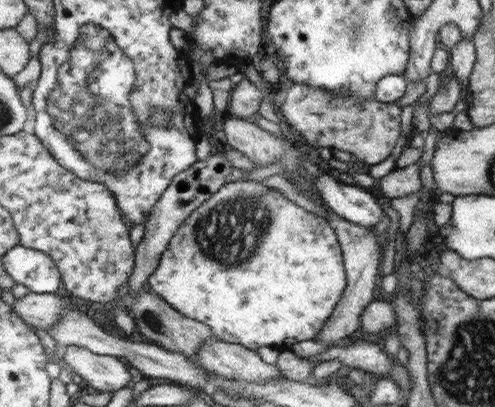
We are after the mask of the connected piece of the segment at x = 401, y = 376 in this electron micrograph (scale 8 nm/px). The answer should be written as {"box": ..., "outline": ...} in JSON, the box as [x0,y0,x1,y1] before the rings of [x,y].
{"box":[306,337,411,390],"outline":[[[355,337],[352,346],[346,348],[332,347],[324,353],[314,355],[314,357],[306,360],[324,362],[332,359],[339,360],[346,366],[353,366],[366,372],[386,376],[394,380],[397,386],[402,386],[408,390],[411,385],[404,365],[392,363],[385,351],[362,337]]]}

